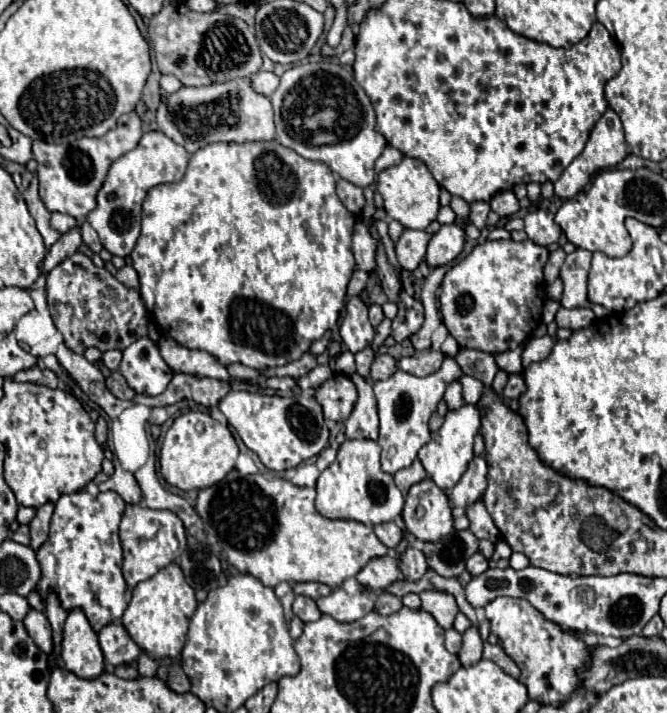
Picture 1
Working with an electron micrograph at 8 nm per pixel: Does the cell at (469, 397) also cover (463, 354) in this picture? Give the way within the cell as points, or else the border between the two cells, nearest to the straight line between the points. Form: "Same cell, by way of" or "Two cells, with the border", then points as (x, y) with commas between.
Two cells, with the border (463, 374), (471, 375), (472, 377), (479, 379), (485, 385), (485, 387)

